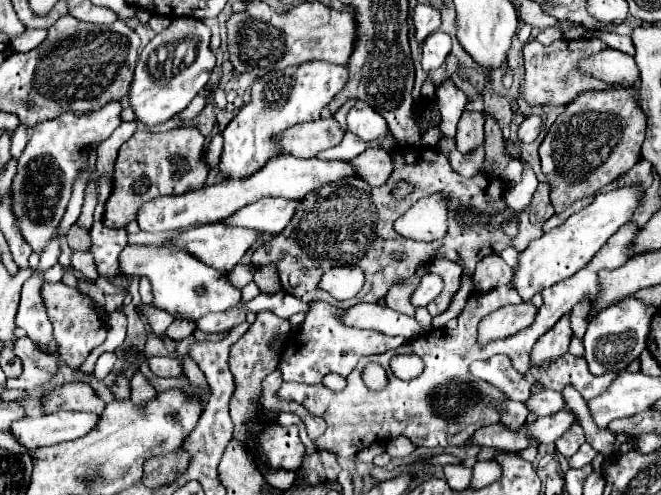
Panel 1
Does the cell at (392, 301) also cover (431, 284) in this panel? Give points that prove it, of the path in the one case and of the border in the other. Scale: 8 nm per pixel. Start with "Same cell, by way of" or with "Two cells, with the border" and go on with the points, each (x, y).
Two cells, with the border (416, 308), (412, 305), (411, 297), (414, 291), (416, 291), (416, 289), (419, 287), (422, 281), (422, 277)

